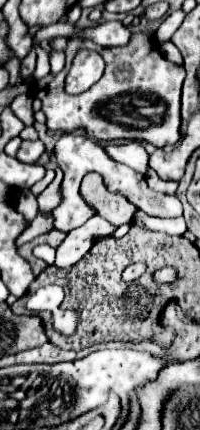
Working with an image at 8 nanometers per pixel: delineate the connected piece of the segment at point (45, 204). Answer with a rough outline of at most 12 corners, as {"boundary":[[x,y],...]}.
{"boundary":[[57,169],[51,183],[36,197],[41,211],[53,211],[61,203],[63,173]]}

